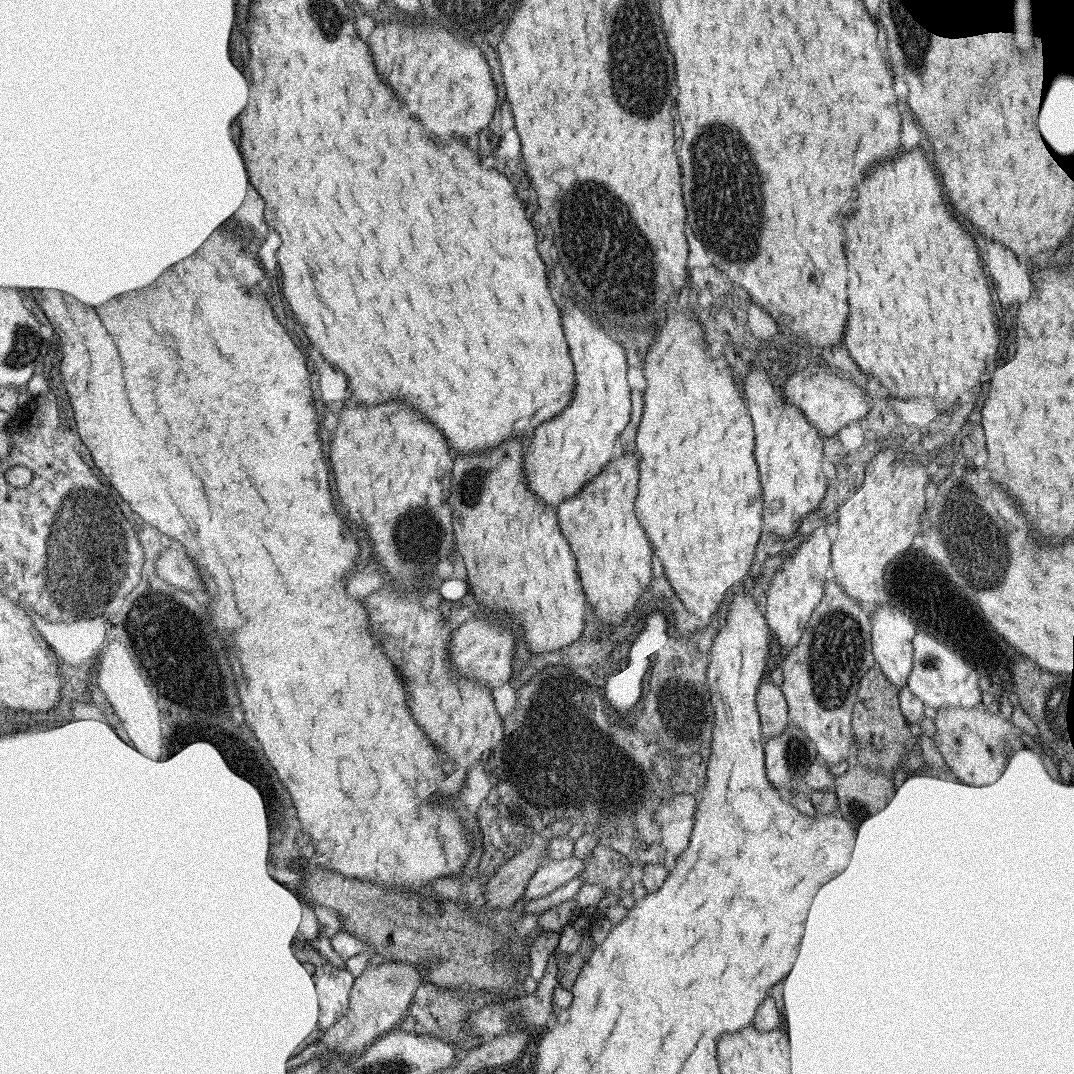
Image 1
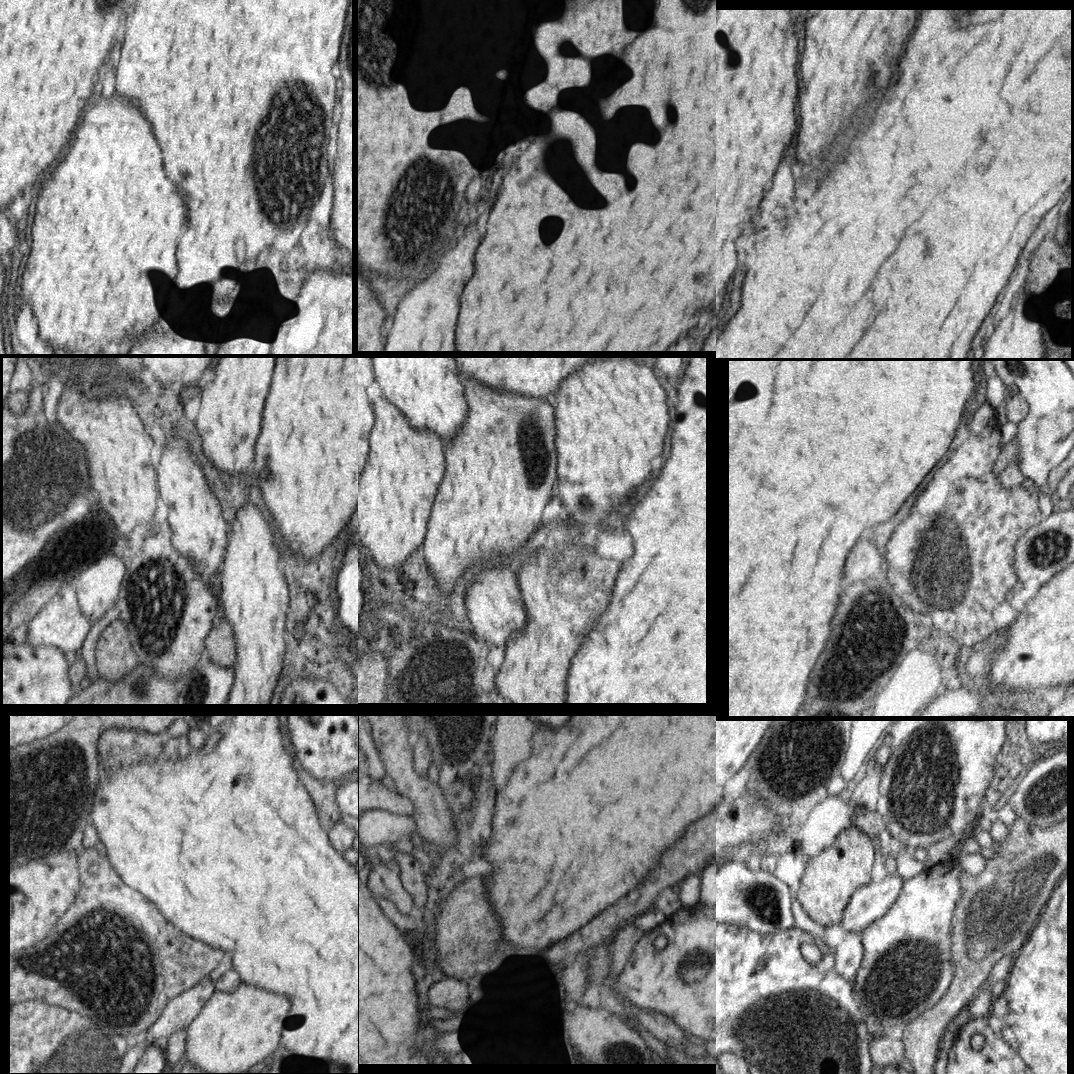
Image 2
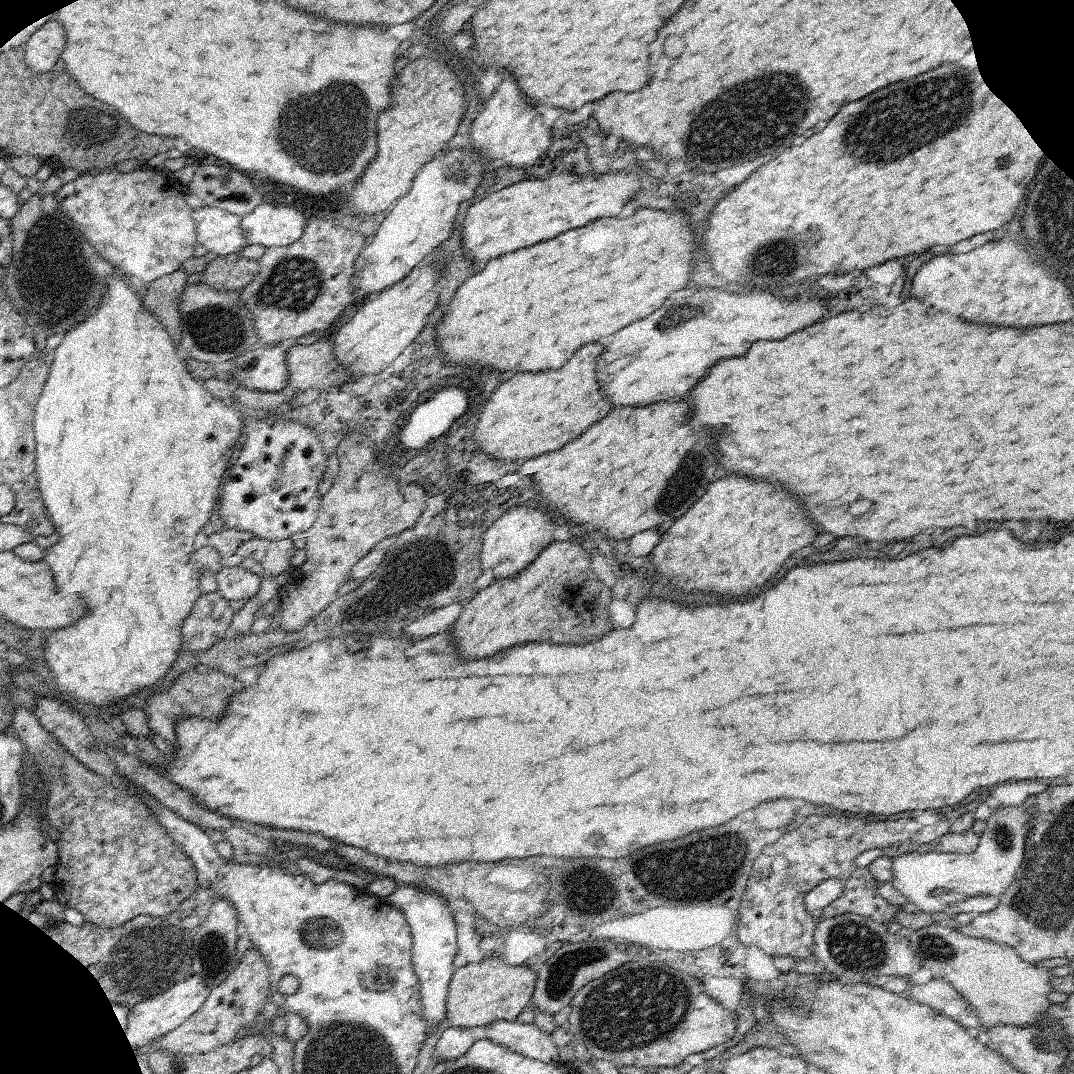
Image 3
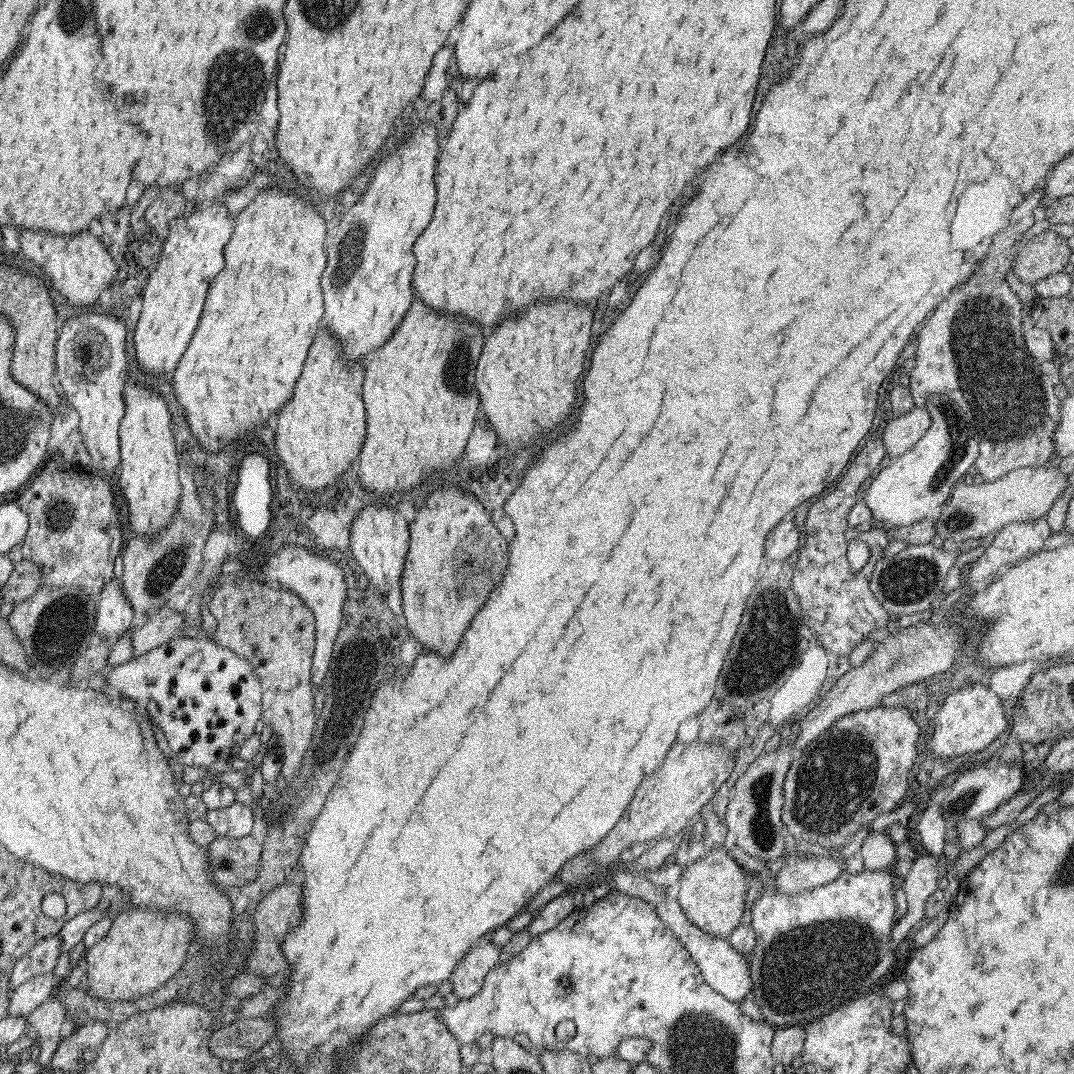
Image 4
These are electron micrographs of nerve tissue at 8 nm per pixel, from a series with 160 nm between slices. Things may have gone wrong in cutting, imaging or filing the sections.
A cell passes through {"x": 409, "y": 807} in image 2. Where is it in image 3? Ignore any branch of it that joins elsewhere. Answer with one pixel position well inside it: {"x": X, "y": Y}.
{"x": 274, "y": 553}

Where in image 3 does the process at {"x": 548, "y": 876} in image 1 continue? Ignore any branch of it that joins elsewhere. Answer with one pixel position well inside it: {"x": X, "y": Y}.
{"x": 237, "y": 584}

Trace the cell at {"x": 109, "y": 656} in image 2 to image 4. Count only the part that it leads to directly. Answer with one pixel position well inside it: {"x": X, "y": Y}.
{"x": 27, "y": 578}

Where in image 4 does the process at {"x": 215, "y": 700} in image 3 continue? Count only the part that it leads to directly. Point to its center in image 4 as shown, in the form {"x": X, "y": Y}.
{"x": 282, "y": 910}

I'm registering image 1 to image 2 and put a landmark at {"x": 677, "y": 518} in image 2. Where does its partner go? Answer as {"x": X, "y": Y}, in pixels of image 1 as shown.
{"x": 327, "y": 532}

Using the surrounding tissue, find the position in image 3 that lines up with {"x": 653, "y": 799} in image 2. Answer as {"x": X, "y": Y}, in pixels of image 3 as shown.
{"x": 435, "y": 802}

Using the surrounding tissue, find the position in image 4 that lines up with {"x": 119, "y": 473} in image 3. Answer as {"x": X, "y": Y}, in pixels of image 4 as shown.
{"x": 96, "y": 816}

